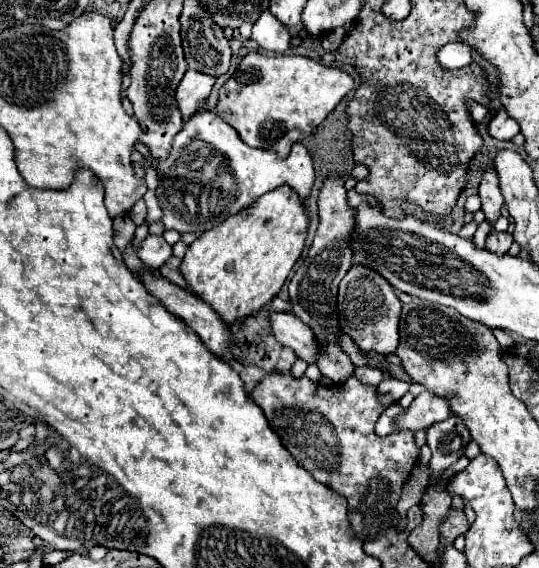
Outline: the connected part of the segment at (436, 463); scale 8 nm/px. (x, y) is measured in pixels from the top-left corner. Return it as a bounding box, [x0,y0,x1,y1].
[426,417,470,485]

